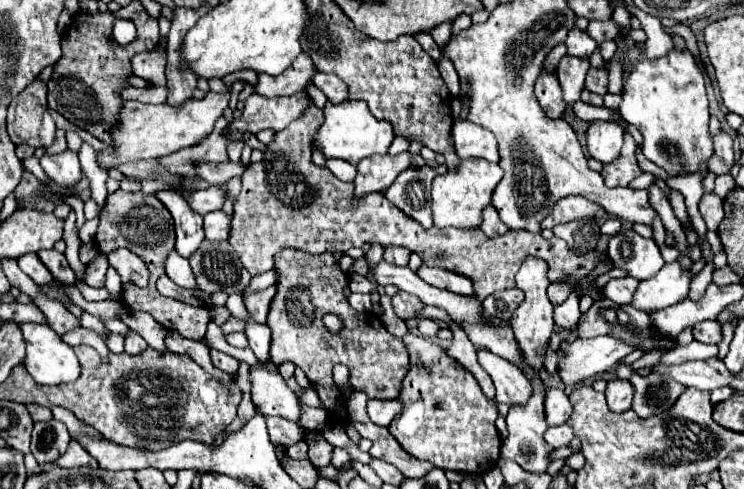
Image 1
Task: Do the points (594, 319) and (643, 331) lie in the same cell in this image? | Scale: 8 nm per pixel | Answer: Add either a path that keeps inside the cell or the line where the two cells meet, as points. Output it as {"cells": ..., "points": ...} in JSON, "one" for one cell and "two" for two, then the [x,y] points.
{"cells":"one","points":[[624,329]]}

